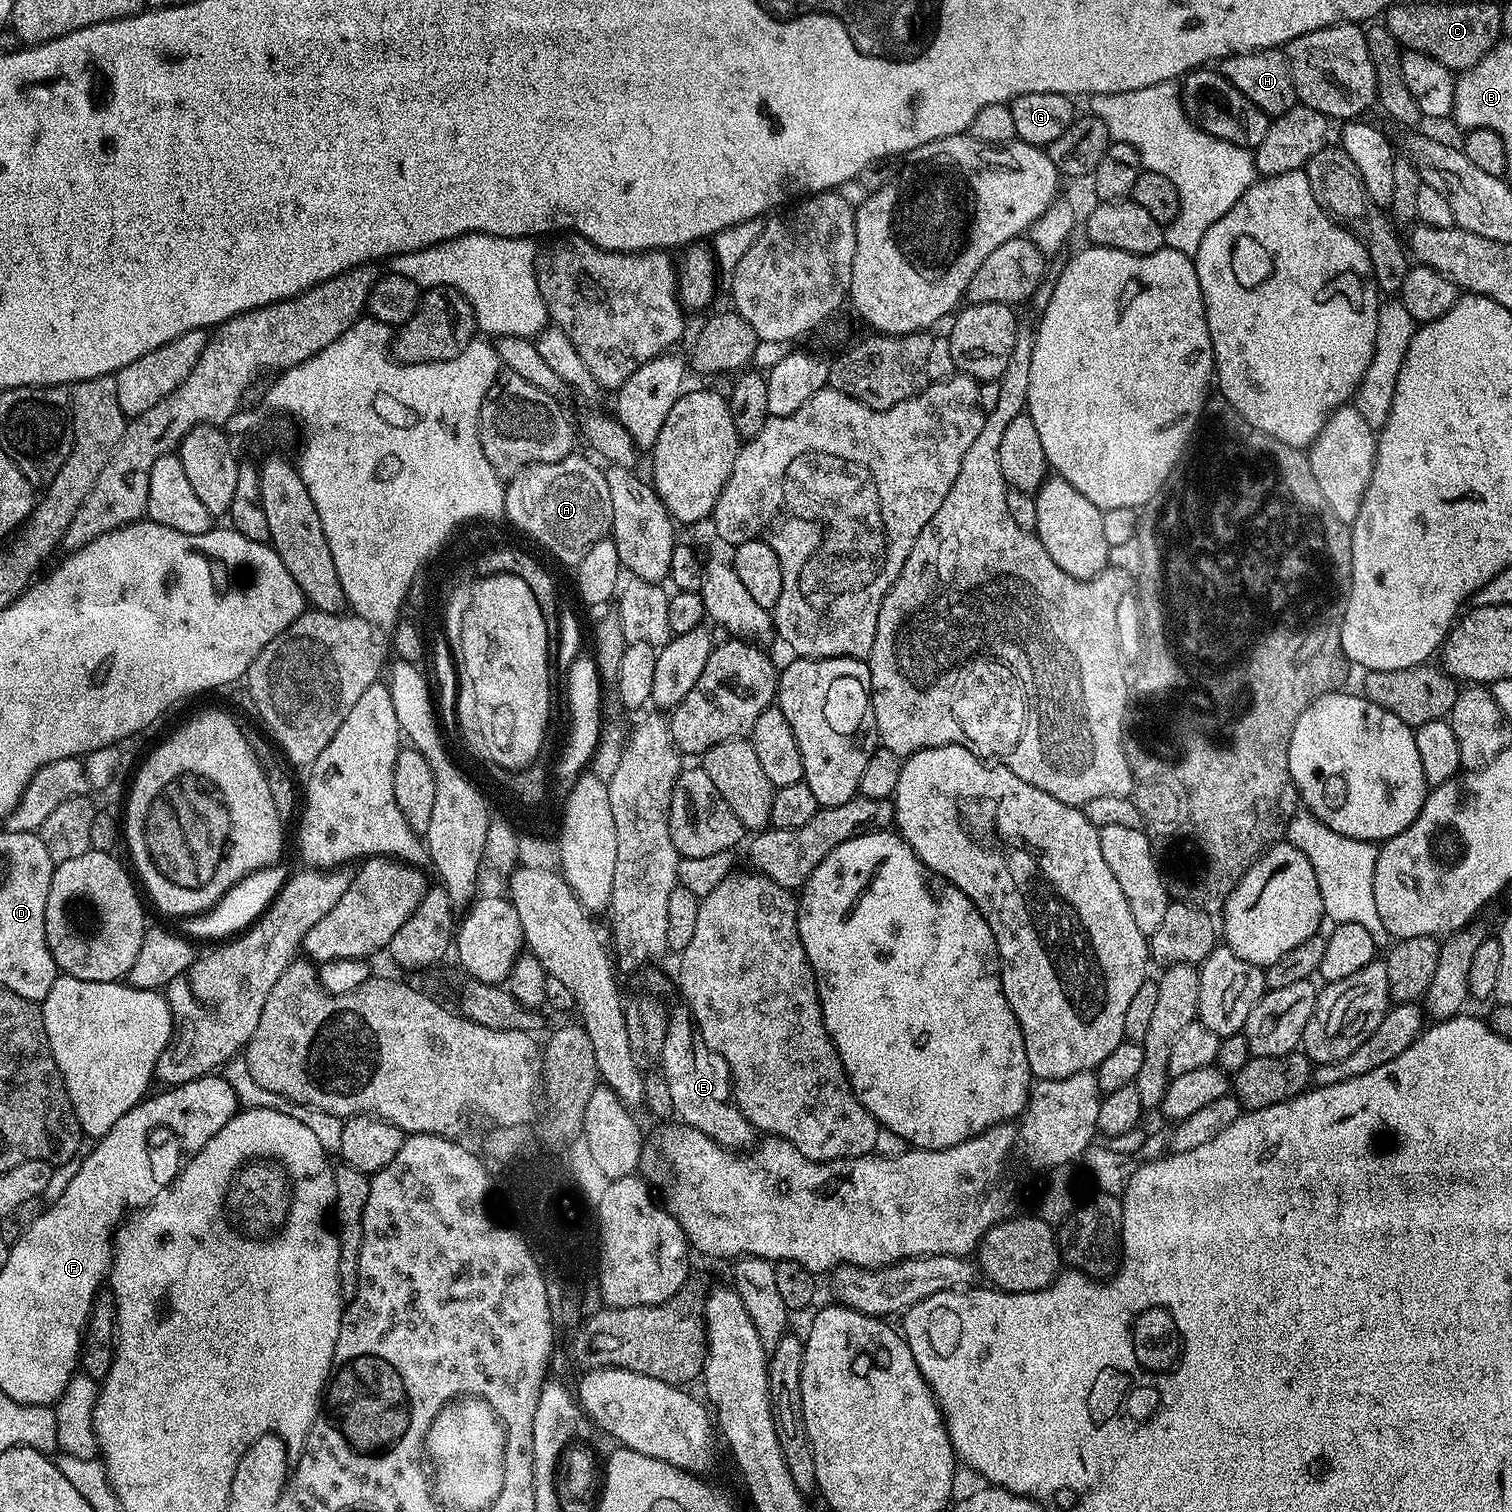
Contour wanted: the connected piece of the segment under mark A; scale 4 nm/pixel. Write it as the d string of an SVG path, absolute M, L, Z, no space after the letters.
M573 454L562 458L558 462L542 462L541 464L528 464L526 467L521 468L519 472L515 473L507 481L504 490L504 516L516 528L521 528L526 535L532 540L537 540L546 551L552 556L557 556L564 564L575 566L582 562L582 558L586 554L586 550L590 550L590 546L594 546L594 542L605 539L611 533L612 519L614 518L614 510L610 506L610 486L606 486L606 478L599 463L591 464L584 456Z

